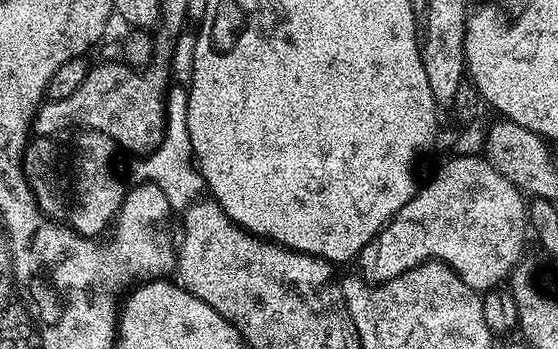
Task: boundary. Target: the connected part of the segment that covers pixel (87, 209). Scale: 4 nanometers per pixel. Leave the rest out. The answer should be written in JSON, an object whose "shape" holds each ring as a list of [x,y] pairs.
{"shape":[[[90,130],[80,131],[77,150],[84,156],[77,164],[75,188],[68,209],[67,220],[72,231],[87,239],[97,238],[114,221],[122,208],[127,193],[123,178],[123,168],[119,162],[119,147],[107,135]]]}

